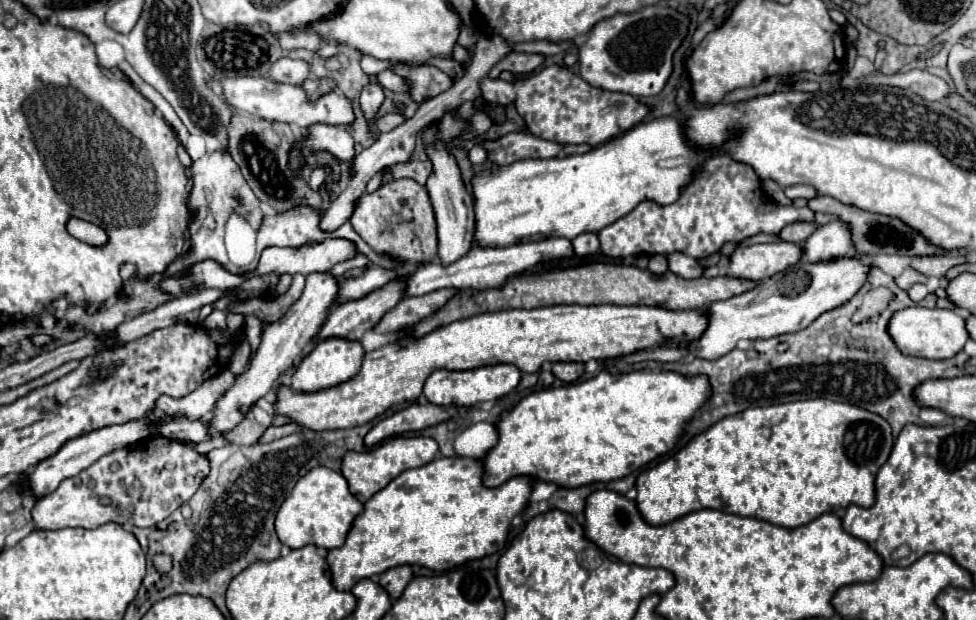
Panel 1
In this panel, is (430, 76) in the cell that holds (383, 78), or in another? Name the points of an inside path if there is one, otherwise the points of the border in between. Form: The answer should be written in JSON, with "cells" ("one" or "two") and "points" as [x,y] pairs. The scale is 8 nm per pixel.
{"cells":"two","points":[[391,68],[398,75],[408,79],[411,83],[409,91]]}

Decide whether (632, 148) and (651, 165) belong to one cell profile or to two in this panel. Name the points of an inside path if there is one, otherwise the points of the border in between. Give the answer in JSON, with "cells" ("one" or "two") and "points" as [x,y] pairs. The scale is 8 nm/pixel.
{"cells":"one","points":[[643,155]]}

